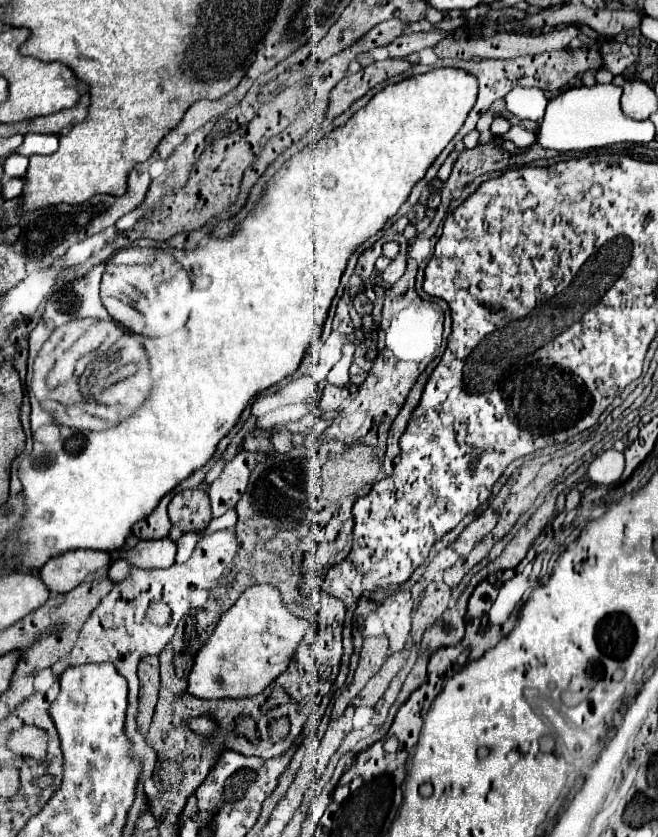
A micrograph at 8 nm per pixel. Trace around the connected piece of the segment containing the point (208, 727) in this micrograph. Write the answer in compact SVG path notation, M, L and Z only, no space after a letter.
M198 717L198 719L190 721L190 727L192 727L194 731L202 733L202 735L212 735L214 729L216 729L216 725L210 721L210 717Z

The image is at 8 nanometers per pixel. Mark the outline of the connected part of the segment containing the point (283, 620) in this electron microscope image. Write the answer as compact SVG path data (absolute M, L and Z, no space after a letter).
M254 585L246 589L240 599L220 617L214 633L196 655L194 667L188 677L188 693L200 699L240 699L262 693L280 673L290 665L294 651L312 629L312 623L292 615L282 603L282 595L274 585Z

